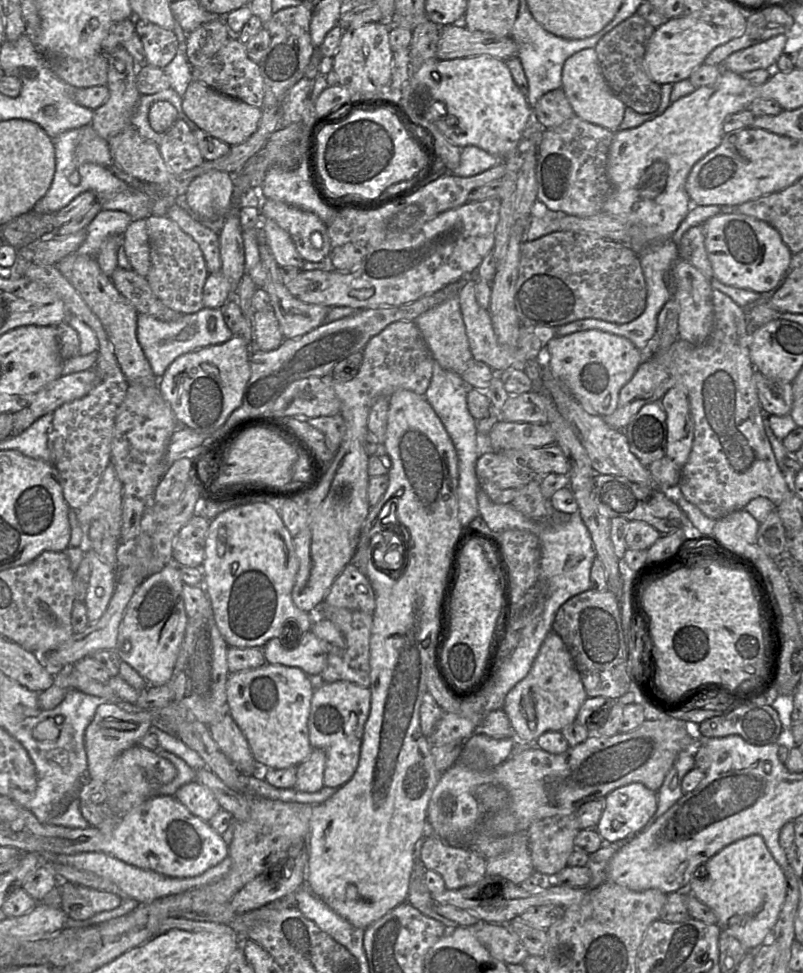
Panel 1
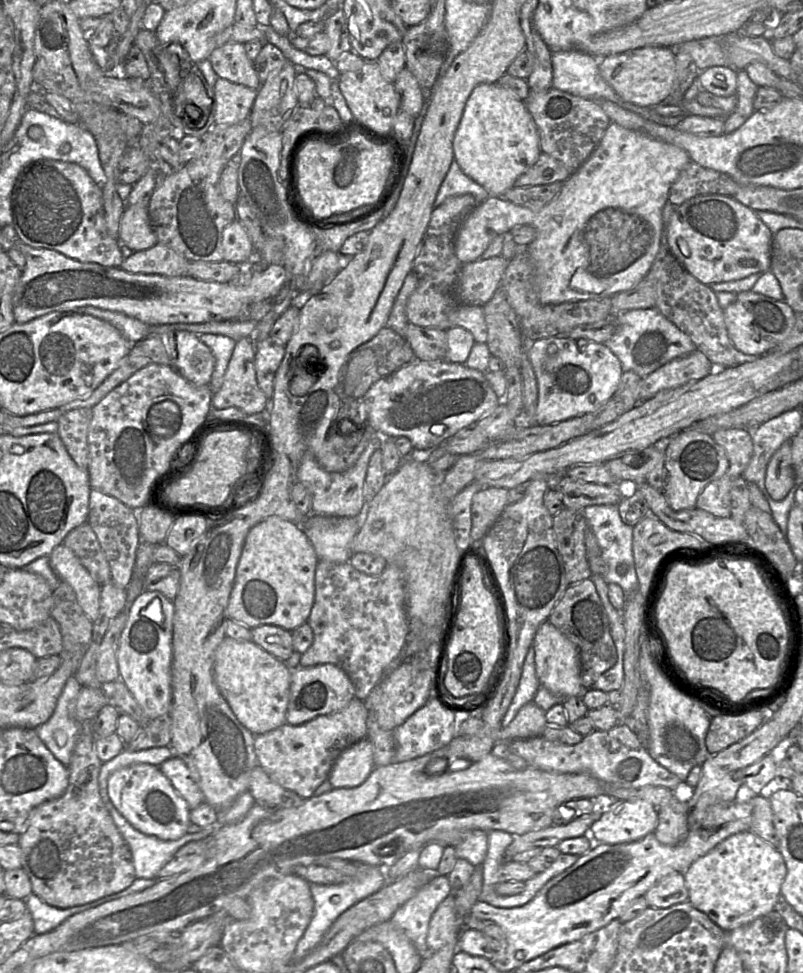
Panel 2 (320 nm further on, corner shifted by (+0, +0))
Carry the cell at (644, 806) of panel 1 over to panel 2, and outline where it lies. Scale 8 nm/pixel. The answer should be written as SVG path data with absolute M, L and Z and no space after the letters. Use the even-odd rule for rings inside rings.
M607 800L589 834L594 843L615 845L654 833L657 823L658 809L646 800Z

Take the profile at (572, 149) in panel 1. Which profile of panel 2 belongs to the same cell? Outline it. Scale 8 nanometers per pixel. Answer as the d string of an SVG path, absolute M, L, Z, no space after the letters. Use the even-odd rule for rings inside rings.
M550 88L544 92L529 92L524 102L539 133L541 152L556 158L574 173L591 155L612 123L597 101L581 98Z

